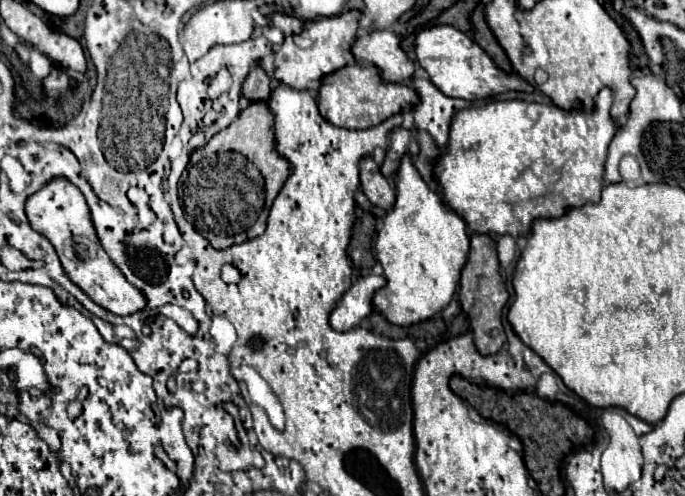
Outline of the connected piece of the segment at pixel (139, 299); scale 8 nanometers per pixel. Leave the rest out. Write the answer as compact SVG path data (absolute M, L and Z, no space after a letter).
M66 177L50 179L42 189L26 199L26 215L32 229L42 233L54 245L62 269L70 277L70 281L76 283L94 303L116 315L130 315L144 309L146 299L142 297L142 293L138 293L138 289L134 289L134 285L126 281L122 271L110 261L110 257L102 249L90 221L90 209L86 205L86 199L74 183L70 183Z

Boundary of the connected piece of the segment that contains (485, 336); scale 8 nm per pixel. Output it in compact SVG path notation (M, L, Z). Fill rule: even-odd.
M470 235L470 253L468 261L462 269L460 279L460 305L470 319L470 327L474 333L474 343L480 355L494 355L502 349L506 335L502 327L502 309L508 301L508 291L500 275L500 263L496 255L496 243L490 235Z

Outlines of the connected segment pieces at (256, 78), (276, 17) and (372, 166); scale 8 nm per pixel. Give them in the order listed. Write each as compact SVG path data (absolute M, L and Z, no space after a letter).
M254 67L242 85L242 95L254 103L254 101L268 101L270 91L272 91L270 77L262 67Z
M272 13L270 23L274 27L282 29L284 35L298 35L304 29L304 23L298 17L290 17L290 15L282 15L282 13Z
M364 157L360 161L360 185L372 205L382 207L386 211L390 211L394 207L394 201L396 201L394 189L382 177L380 167L376 165L376 161L372 157Z

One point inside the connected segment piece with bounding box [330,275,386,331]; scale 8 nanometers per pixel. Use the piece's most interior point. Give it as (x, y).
(356, 304)

